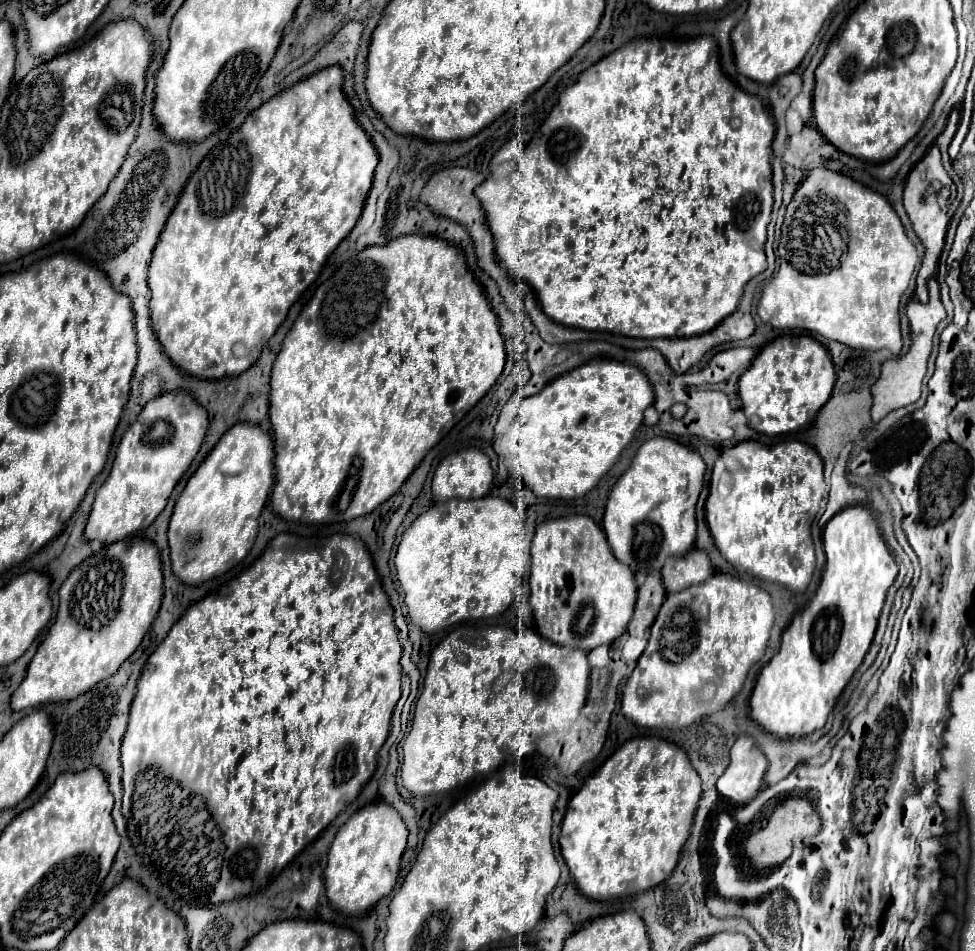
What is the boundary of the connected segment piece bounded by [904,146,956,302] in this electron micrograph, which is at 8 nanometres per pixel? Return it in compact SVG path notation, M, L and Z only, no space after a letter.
M932 146L928 150L928 154L914 166L914 170L910 172L912 176L908 176L906 188L904 188L904 208L912 220L914 232L918 234L918 238L922 240L926 252L924 252L924 260L916 278L916 298L920 302L928 302L928 290L926 290L926 280L934 274L936 266L938 266L938 258L944 246L944 234L946 234L946 226L948 226L948 208L956 196L956 186L950 180L950 176L946 174L946 170L942 168L940 162L940 150L936 146Z

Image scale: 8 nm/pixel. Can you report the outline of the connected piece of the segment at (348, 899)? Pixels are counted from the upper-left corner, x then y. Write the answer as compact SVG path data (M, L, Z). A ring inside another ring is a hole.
M372 802L350 816L350 820L338 830L328 852L326 896L328 902L350 916L366 914L378 900L388 896L400 872L400 858L406 848L408 828L400 814L386 802Z

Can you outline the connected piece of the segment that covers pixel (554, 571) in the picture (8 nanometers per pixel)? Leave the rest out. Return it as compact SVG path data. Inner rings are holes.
M590 516L548 520L536 528L532 540L530 588L530 608L536 630L550 642L584 652L590 652L600 644L612 644L626 630L636 602L634 572L612 558L604 530Z

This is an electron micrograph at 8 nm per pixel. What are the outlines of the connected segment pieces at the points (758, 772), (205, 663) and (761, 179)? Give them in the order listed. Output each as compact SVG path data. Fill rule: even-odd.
M740 736L730 750L730 764L718 780L718 792L734 804L750 802L762 788L766 758L750 736Z
M278 534L264 554L234 578L230 586L222 586L217 592L194 602L148 658L138 680L138 690L130 708L130 722L124 734L120 758L124 768L122 816L126 818L132 846L144 866L190 906L232 902L270 884L306 844L316 840L320 832L330 826L374 774L378 750L388 738L390 718L400 698L400 656L402 646L398 642L392 606L386 592L380 592L380 578L370 552L364 542L348 534L334 534L320 542Z
M698 36L694 40L684 40L684 42L656 40L656 38L632 40L626 46L618 48L616 52L602 58L598 64L590 66L586 72L582 72L578 82L560 94L560 102L550 112L548 120L540 126L540 132L536 138L536 148L532 148L532 142L530 142L528 148L524 148L516 156L516 160L510 160L510 156L500 156L500 154L496 154L492 158L490 176L476 188L476 196L480 198L480 204L484 206L484 212L488 214L488 228L492 230L492 236L494 236L496 258L500 264L504 264L508 268L508 272L512 276L524 278L536 290L538 302L540 302L542 310L546 312L546 316L550 316L554 322L558 322L562 326L584 328L584 330L602 330L602 332L612 332L612 334L622 334L622 336L632 336L632 338L690 338L690 336L704 334L704 332L716 328L728 314L732 314L732 310L738 308L738 302L742 298L742 290L744 290L746 282L766 268L764 242L766 242L766 228L770 224L770 212L772 212L772 164L770 164L772 148L770 146L774 140L774 130L776 130L774 122L772 122L772 118L768 118L768 112L762 106L760 98L750 96L748 92L738 88L720 70L720 58L716 62L716 40L712 36Z

